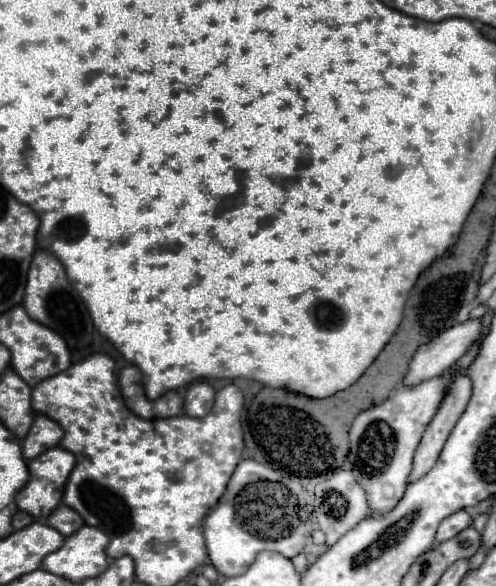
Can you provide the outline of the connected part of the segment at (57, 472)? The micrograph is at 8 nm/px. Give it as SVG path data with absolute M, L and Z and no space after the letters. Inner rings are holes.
M50 448L44 454L40 454L38 458L28 462L28 470L30 470L30 482L16 494L16 502L18 508L28 512L30 516L34 516L34 520L44 522L62 502L62 490L66 486L66 480L74 468L74 454L70 454L68 450L62 448Z

